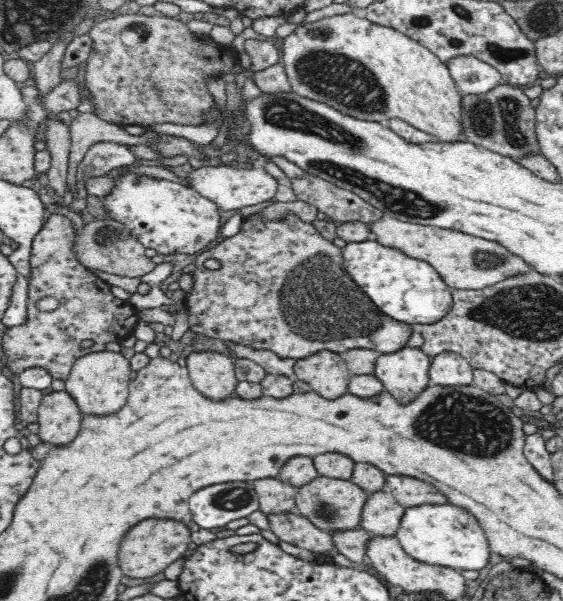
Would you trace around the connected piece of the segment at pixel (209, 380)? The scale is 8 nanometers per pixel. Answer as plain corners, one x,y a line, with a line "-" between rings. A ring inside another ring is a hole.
192,351
186,356
186,368
193,386
208,398
230,398
236,389
234,360
211,351

